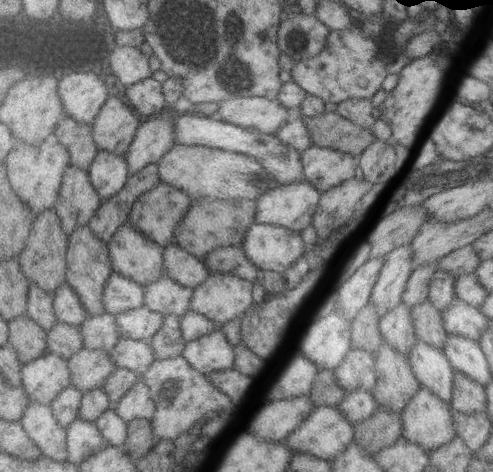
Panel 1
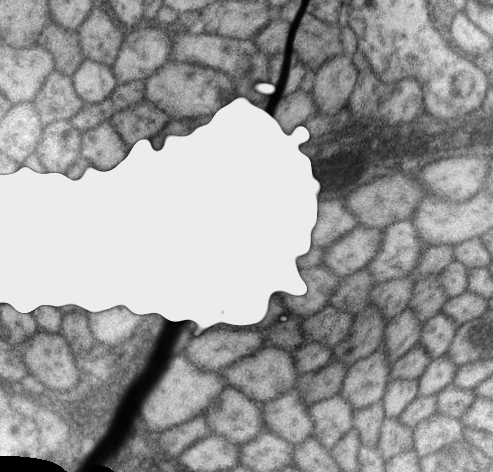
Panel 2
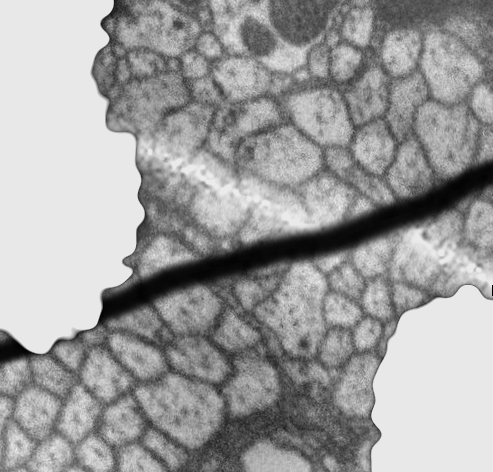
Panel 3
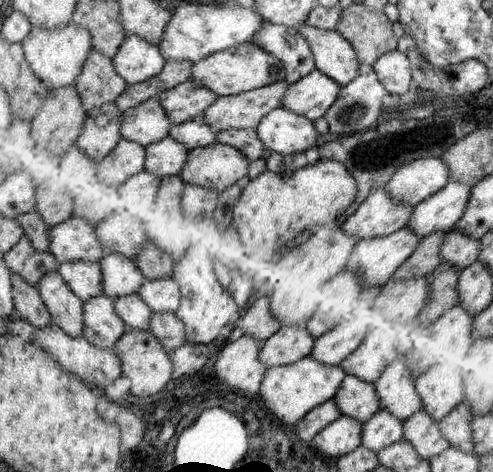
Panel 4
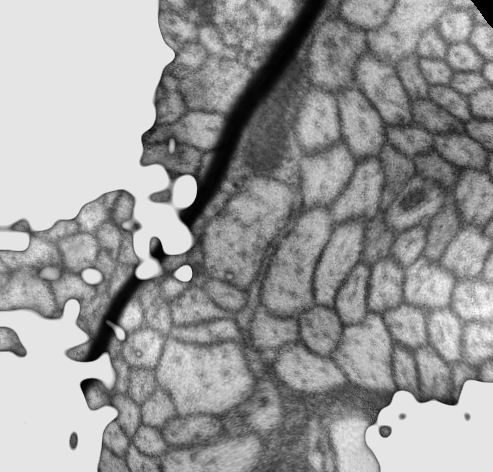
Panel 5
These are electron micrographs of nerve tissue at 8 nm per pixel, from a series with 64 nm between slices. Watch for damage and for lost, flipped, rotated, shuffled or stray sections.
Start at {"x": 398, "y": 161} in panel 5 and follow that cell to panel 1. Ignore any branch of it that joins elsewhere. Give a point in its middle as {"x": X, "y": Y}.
{"x": 365, "y": 333}

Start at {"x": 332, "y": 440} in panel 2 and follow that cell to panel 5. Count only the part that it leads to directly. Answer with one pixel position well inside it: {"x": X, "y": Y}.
{"x": 468, "y": 252}

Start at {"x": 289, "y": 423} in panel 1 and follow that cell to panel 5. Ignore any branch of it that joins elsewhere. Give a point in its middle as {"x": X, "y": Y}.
{"x": 351, "y": 307}

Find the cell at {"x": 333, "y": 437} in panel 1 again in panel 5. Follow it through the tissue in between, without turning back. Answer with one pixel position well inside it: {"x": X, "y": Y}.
{"x": 385, "y": 290}

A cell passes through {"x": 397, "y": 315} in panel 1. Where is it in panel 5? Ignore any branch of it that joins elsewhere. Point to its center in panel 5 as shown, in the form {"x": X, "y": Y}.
{"x": 412, "y": 140}

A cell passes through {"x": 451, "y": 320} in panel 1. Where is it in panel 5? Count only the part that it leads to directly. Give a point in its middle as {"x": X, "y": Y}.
{"x": 484, "y": 104}

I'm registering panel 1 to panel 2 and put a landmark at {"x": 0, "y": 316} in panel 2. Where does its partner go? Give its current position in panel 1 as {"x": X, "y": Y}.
{"x": 65, "y": 438}

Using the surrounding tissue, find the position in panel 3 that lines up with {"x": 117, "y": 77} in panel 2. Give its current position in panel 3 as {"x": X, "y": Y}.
{"x": 353, "y": 145}

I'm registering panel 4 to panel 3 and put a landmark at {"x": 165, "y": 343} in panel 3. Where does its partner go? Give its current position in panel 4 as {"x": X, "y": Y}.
{"x": 307, "y": 339}

